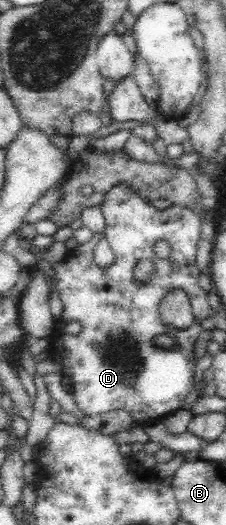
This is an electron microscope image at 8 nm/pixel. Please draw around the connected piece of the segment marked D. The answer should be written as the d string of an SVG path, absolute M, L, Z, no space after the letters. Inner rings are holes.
M116 184L109 190L106 199L100 204L104 216L103 229L92 235L92 238L83 245L78 244L68 250L66 257L53 266L56 289L62 300L62 314L50 336L50 355L63 360L61 374L69 387L73 401L86 416L107 414L112 410L124 409L130 412L136 424L161 420L165 415L182 409L190 390L194 386L194 369L196 360L193 358L194 342L203 331L201 322L209 317L210 303L207 301L207 292L199 286L201 270L196 263L196 250L200 242L202 220L196 212L173 204L165 210L159 210L151 202L138 196L128 184ZM106 238L112 247L114 260L110 266L102 268L94 261L93 250L98 240ZM158 240L167 240L174 250L164 262L164 272L154 272L149 278L154 278L146 288L140 290L141 278L136 271L136 264L147 258L154 261L157 257L152 252L152 247ZM182 289L188 297L192 307L193 325L187 329L164 323L160 317L160 304L168 292ZM78 320L81 330L78 334L68 334L66 323ZM156 334L168 334L178 341L175 349L158 348L152 342Z

